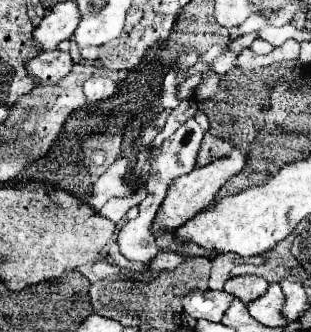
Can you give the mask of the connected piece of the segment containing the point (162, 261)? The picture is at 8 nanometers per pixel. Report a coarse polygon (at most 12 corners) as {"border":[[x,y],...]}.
{"border":[[172,252],[160,254],[152,260],[150,270],[174,270],[182,256]]}

